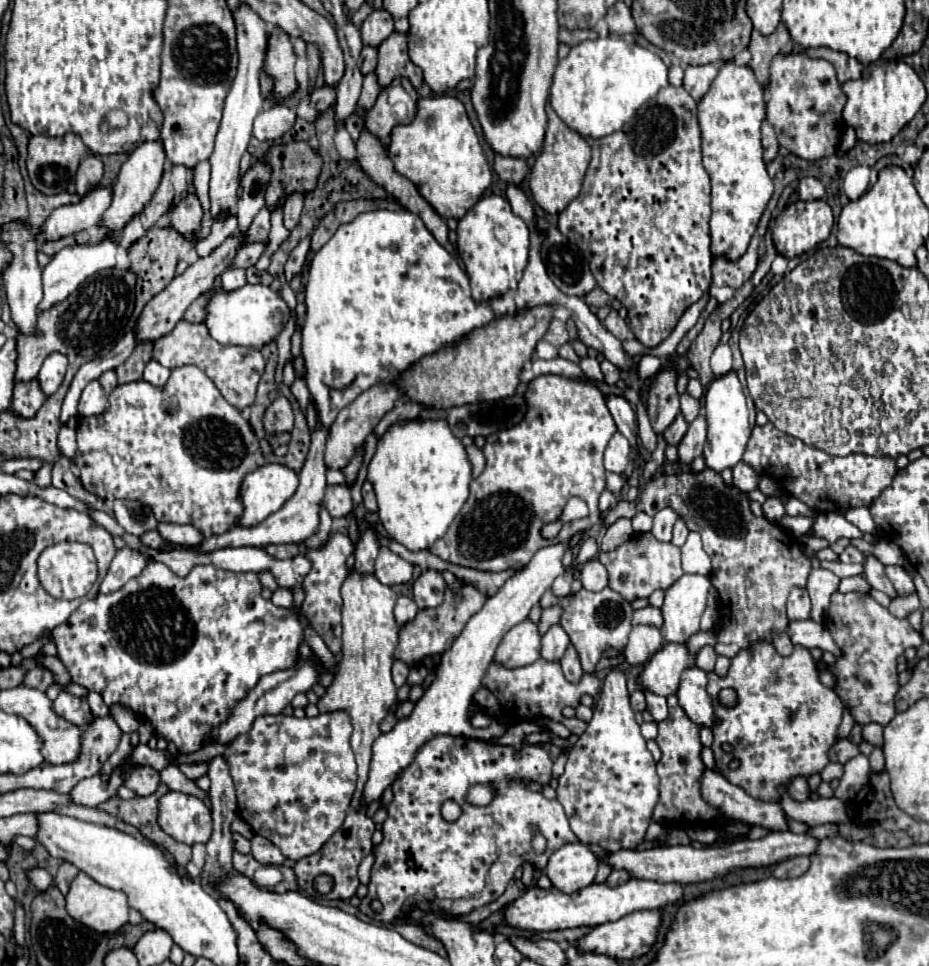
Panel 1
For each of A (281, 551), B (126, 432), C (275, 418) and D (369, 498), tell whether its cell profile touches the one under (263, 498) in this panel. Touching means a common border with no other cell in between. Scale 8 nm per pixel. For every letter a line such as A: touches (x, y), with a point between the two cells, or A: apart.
A: apart
B: touches (239, 495)
C: apart
D: apart

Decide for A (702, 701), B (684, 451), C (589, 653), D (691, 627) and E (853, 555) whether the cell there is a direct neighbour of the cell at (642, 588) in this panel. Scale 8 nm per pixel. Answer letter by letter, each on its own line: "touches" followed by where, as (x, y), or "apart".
A: apart
B: apart
C: touches (619, 594)
D: touches (675, 581)
E: apart

